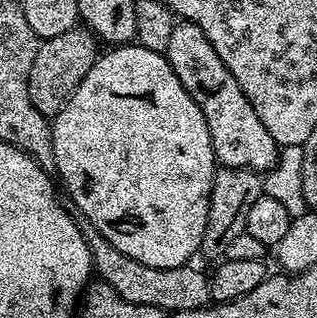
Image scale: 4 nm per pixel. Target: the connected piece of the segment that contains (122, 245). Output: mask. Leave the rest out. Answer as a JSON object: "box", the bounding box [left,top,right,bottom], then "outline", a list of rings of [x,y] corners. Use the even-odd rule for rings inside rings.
{"box":[52,45,216,269],"outline":[[[118,45],[107,53],[99,54],[98,60],[88,69],[88,73],[80,81],[80,85],[68,97],[68,101],[58,110],[58,114],[53,116],[52,126],[54,128],[54,156],[58,166],[56,175],[66,186],[66,191],[70,194],[70,199],[82,210],[81,214],[101,235],[108,240],[114,248],[128,257],[132,261],[140,261],[140,265],[152,265],[156,269],[172,269],[173,267],[185,267],[191,262],[190,259],[195,254],[199,254],[204,237],[204,229],[208,221],[208,205],[210,204],[210,190],[216,170],[216,160],[214,157],[214,146],[212,137],[208,129],[208,121],[204,121],[204,113],[196,101],[180,85],[180,77],[172,69],[172,65],[167,61],[165,54],[161,51],[144,49],[137,45]]]}

